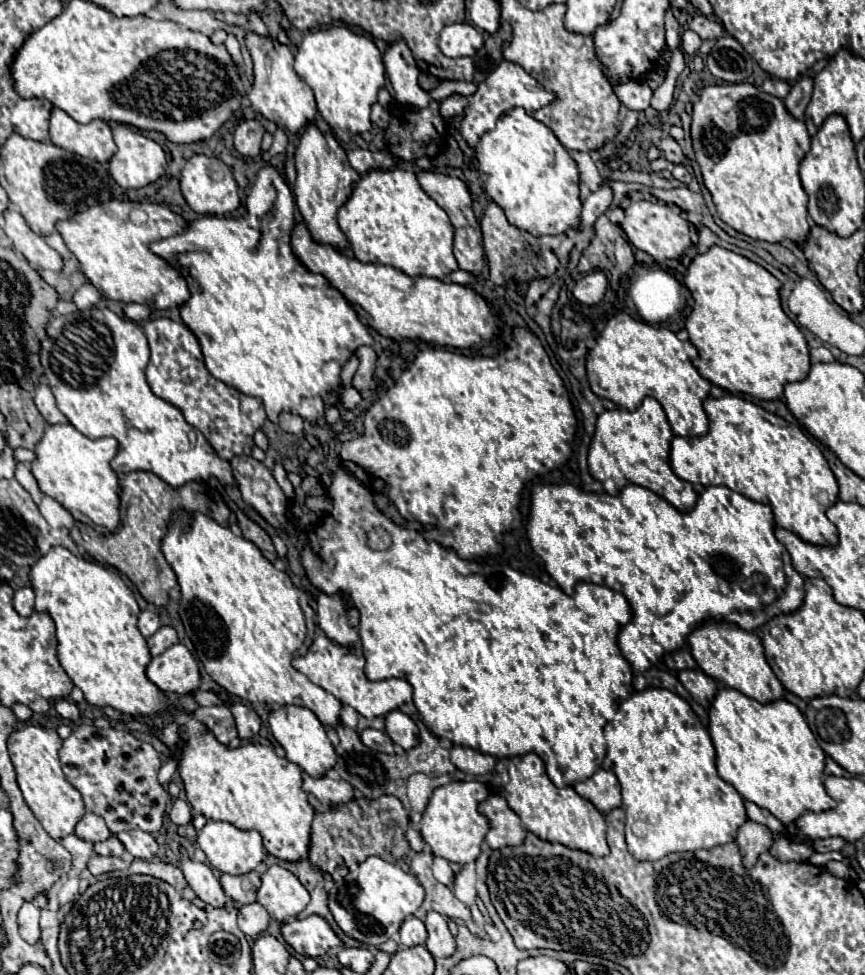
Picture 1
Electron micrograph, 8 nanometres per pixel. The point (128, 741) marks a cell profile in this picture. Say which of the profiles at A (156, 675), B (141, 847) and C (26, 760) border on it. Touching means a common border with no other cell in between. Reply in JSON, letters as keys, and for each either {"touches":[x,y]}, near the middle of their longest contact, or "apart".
{"A":"apart","B":{"touches":[137,829]},"C":{"touches":[66,779]}}

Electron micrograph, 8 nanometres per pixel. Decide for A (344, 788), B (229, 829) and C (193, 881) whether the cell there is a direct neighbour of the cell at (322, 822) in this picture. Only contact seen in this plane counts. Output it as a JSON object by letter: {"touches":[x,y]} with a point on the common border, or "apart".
{"A":{"touches":[336,805]},"B":"apart","C":"apart"}

